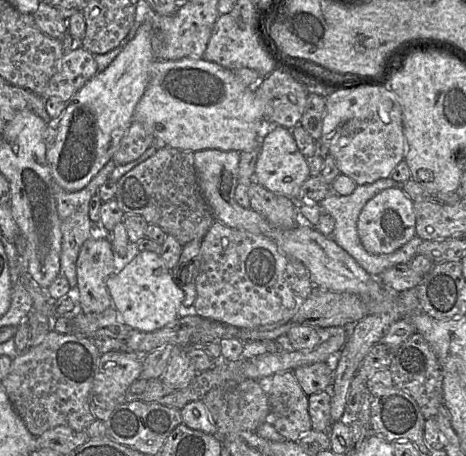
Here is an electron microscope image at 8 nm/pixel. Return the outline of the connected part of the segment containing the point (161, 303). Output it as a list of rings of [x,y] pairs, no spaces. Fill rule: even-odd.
[[[140,251],[120,272],[115,272],[107,279],[106,286],[111,306],[131,330],[155,331],[187,314],[182,310],[184,291],[176,284],[160,255],[154,252]]]

